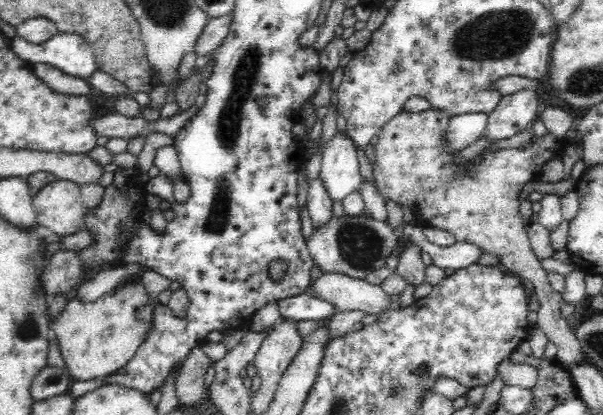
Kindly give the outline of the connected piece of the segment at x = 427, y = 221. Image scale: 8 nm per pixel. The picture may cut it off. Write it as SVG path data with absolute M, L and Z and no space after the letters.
M428 108L418 112L400 111L394 118L390 119L378 133L378 142L373 145L374 157L369 159L372 168L372 180L377 186L378 192L390 202L396 202L398 206L404 206L412 212L416 226L420 228L434 227L446 230L454 234L458 242L477 245L481 253L493 254L498 258L507 271L521 280L530 280L535 287L535 294L539 300L538 318L536 326L542 329L548 340L557 346L555 362L561 366L572 363L584 363L586 359L582 354L581 342L576 338L569 324L560 316L561 293L556 291L548 282L544 265L534 253L530 245L530 237L526 224L527 220L520 213L520 194L530 182L536 181L541 176L542 166L550 158L561 155L565 148L560 137L548 133L545 137L534 138L528 148L498 148L484 149L473 158L461 163L456 163L454 158L460 150L446 149L444 136L448 130L448 122L451 116L444 111Z

